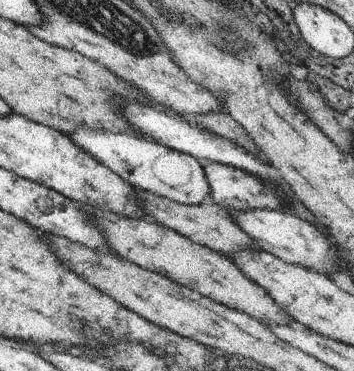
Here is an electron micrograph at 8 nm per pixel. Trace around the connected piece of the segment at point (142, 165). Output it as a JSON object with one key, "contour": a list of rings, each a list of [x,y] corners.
{"contour":[[[75,130],[70,134],[66,134],[72,144],[86,151],[92,158],[100,161],[105,167],[108,167],[116,176],[119,176],[124,182],[127,182],[134,189],[146,191],[150,194],[168,199],[169,201],[185,204],[198,205],[209,196],[209,186],[205,179],[202,163],[186,153],[179,153],[171,148],[159,145],[153,140],[141,137],[135,134],[114,134],[107,132],[94,132],[91,130]]]}

